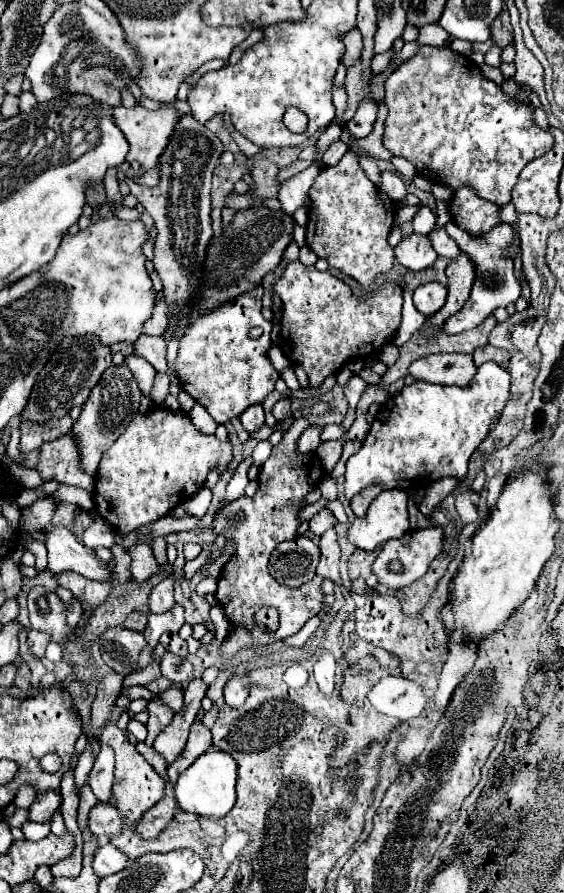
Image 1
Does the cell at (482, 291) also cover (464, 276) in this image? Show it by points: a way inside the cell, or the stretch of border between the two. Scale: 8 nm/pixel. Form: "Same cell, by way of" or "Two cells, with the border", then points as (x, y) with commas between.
Two cells, with the border (441, 331), (445, 320), (461, 310), (465, 302), (469, 300), (473, 284), (476, 282), (475, 263), (465, 252), (460, 252)

